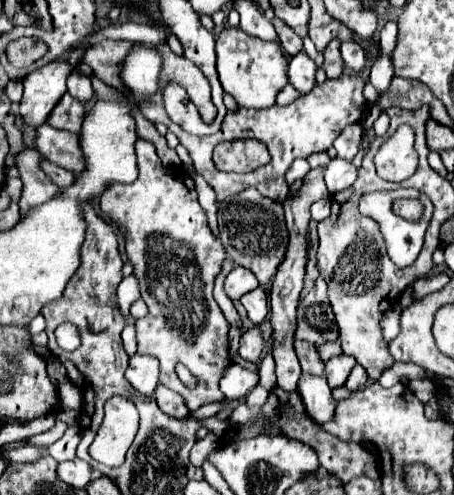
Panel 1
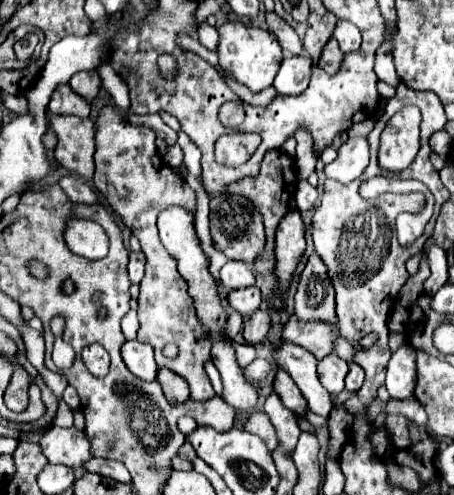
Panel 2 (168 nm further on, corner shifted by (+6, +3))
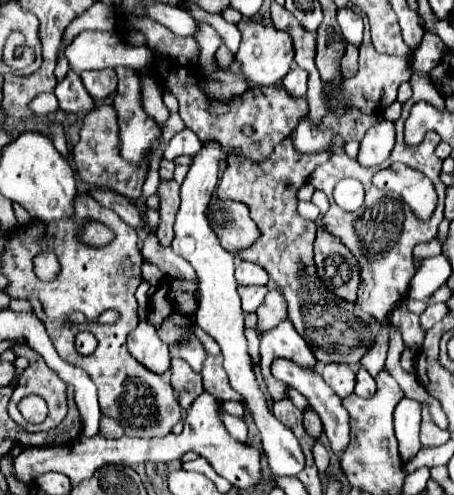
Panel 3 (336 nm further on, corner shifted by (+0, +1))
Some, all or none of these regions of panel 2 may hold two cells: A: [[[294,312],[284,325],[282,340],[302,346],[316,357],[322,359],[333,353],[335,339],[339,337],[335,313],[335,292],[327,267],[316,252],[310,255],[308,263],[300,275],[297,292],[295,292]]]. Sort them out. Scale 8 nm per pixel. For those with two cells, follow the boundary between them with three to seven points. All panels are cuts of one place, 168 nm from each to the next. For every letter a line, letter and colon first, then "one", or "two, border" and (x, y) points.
A: two, border (292, 314), (303, 321), (319, 321), (324, 324), (335, 325)

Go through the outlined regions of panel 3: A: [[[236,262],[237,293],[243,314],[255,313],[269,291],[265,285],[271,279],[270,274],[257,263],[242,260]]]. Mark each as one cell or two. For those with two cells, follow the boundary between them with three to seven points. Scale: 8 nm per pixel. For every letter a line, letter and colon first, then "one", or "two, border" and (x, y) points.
A: two, border (237, 284), (251, 285), (264, 286)

